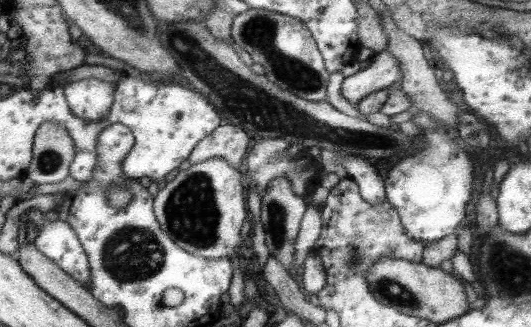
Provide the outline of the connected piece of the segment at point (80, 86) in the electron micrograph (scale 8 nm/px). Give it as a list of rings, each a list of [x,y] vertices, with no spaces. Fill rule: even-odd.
[[[86,78],[66,84],[65,98],[71,112],[89,123],[109,118],[116,87],[98,78]]]

